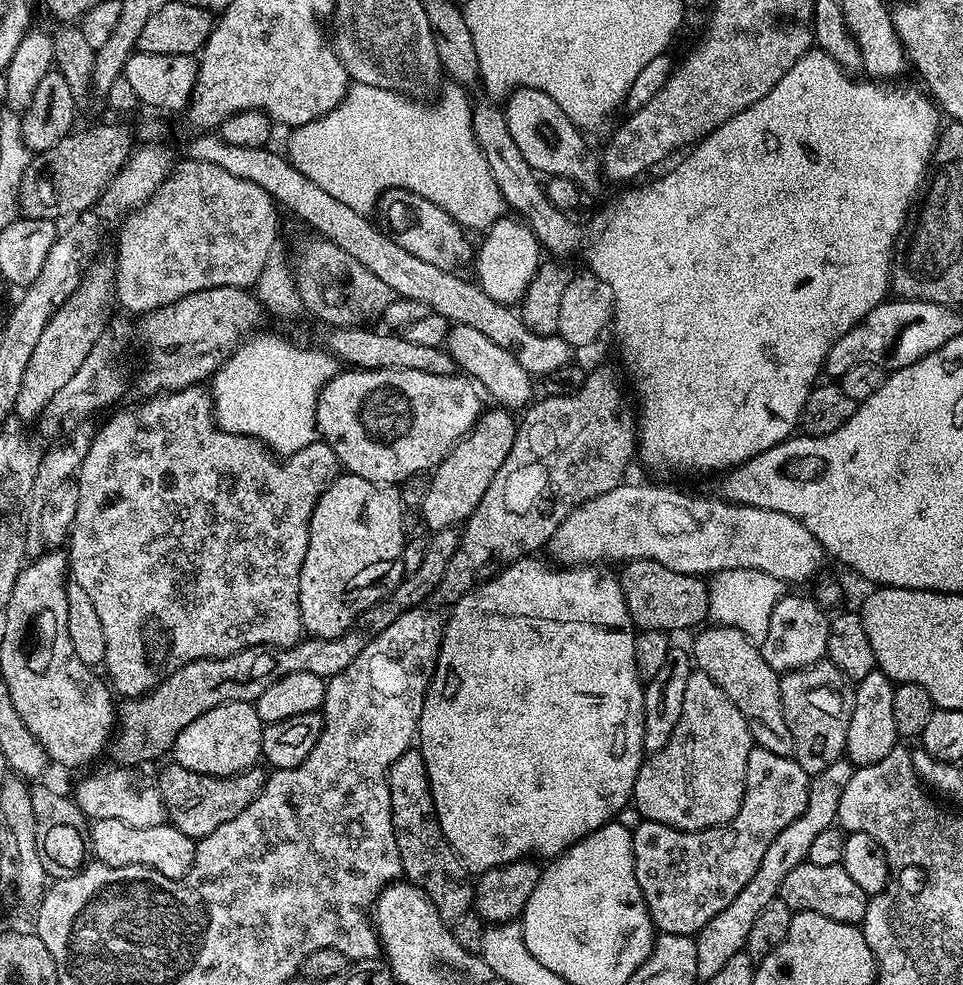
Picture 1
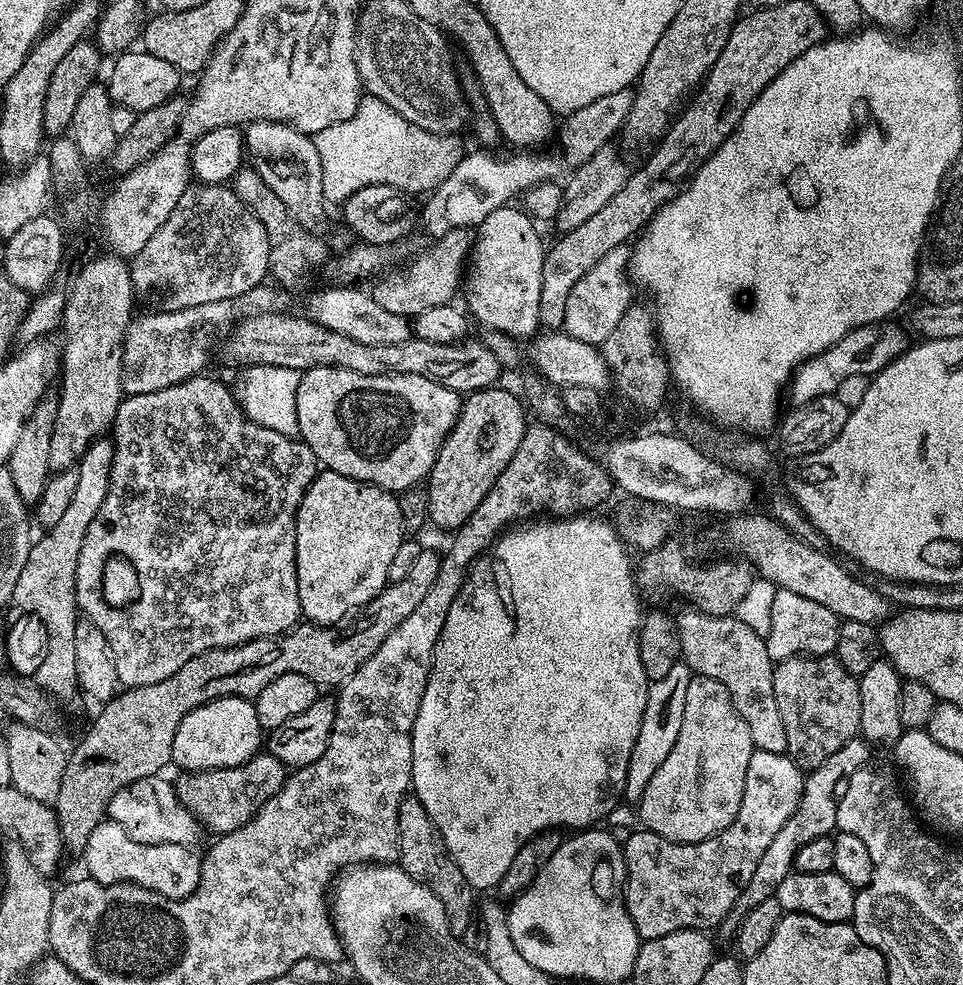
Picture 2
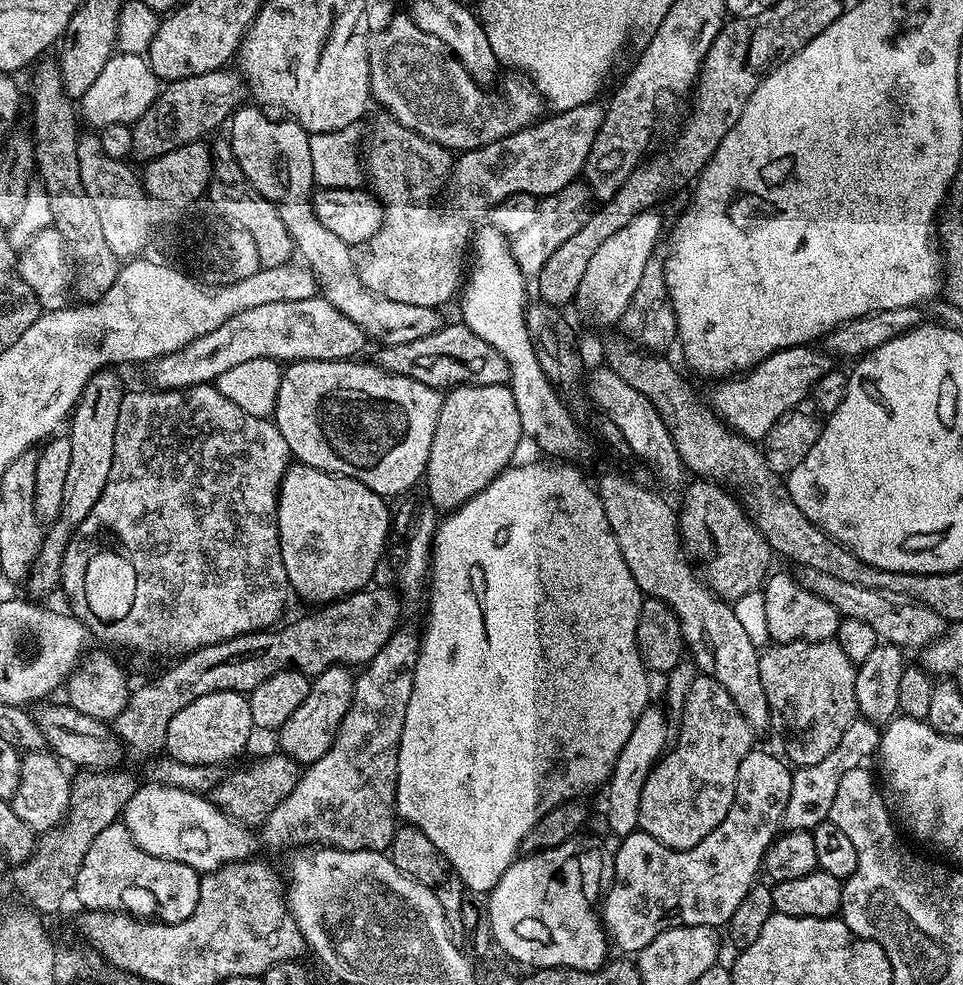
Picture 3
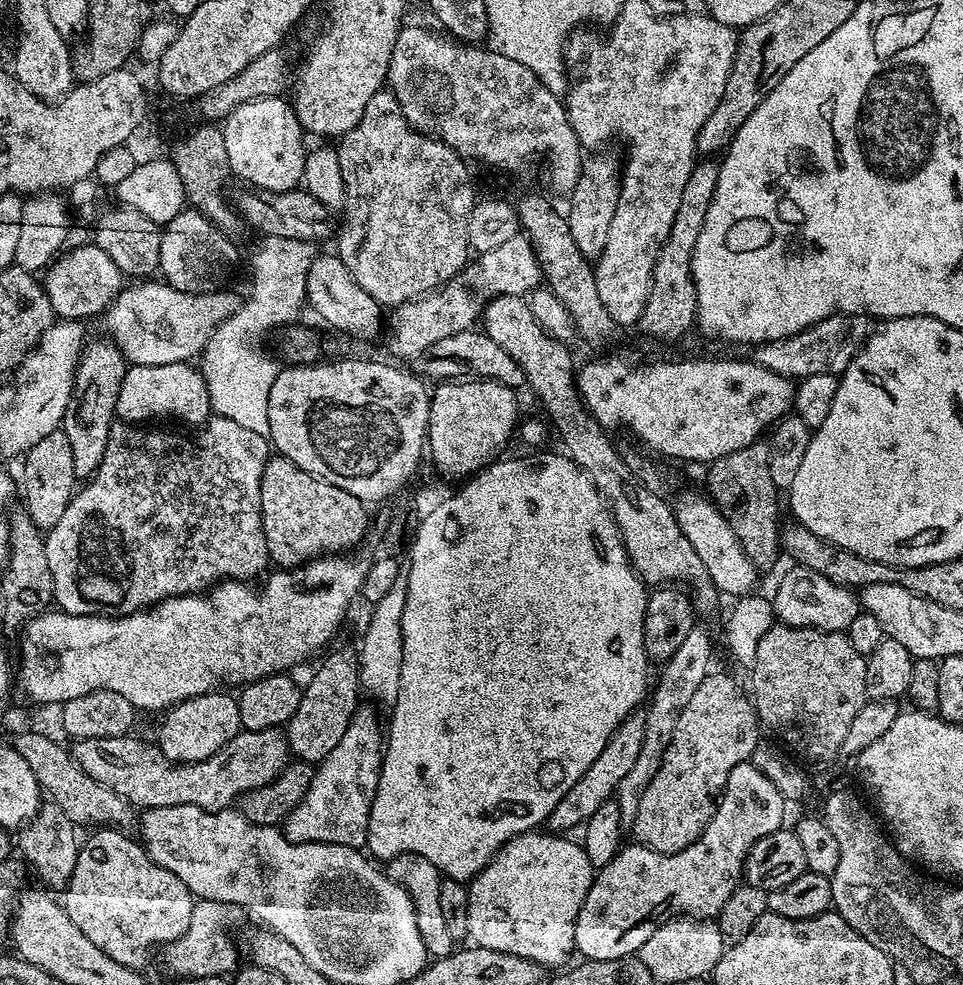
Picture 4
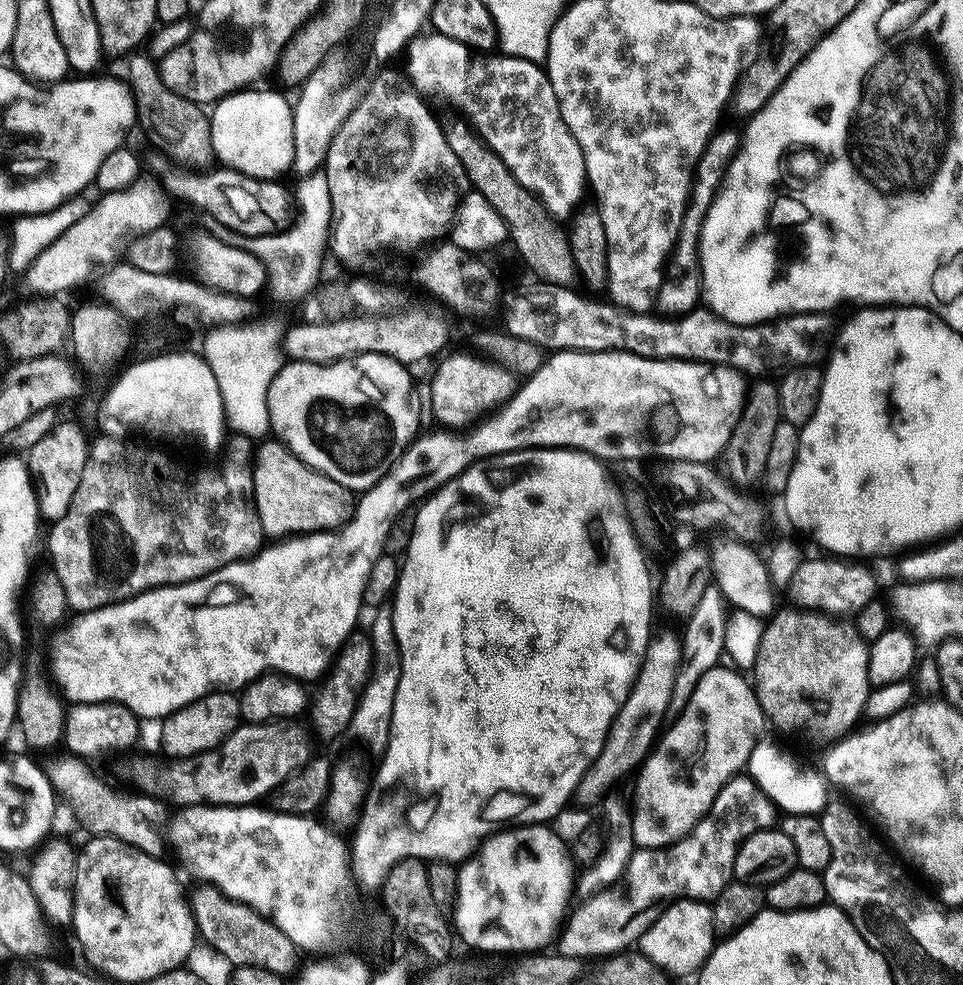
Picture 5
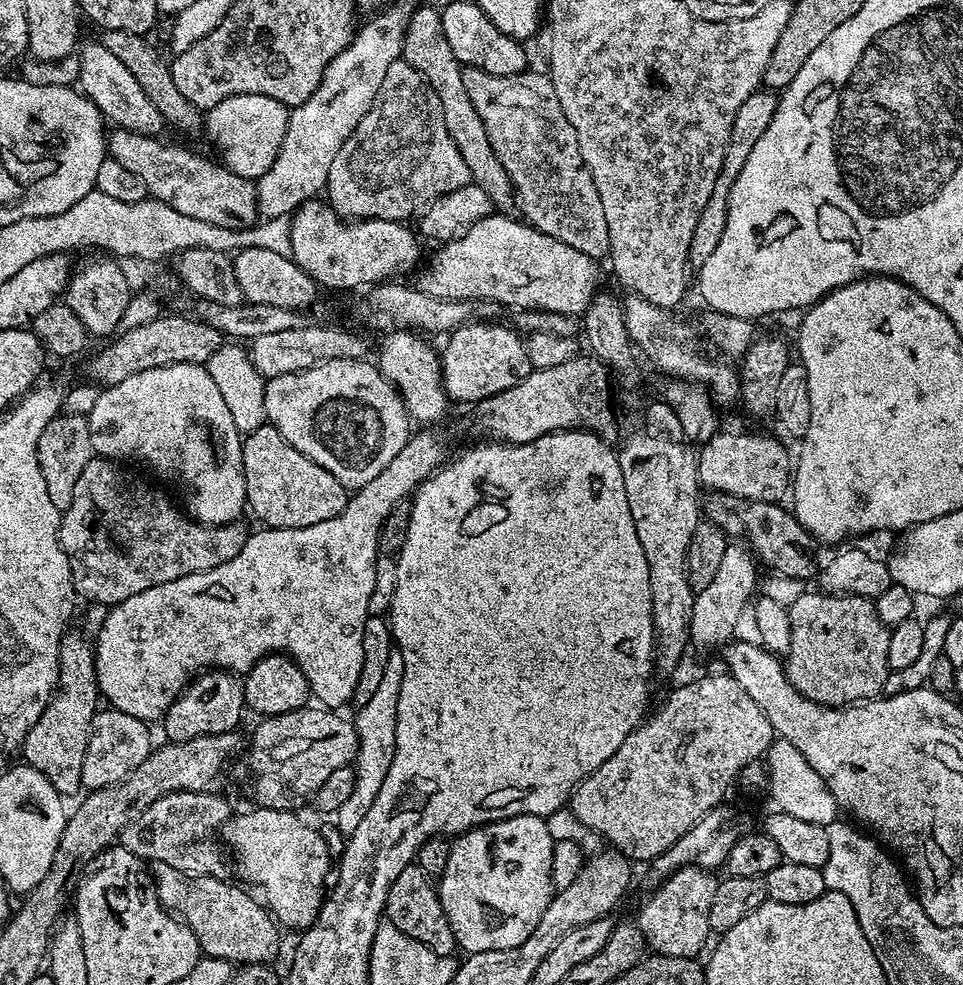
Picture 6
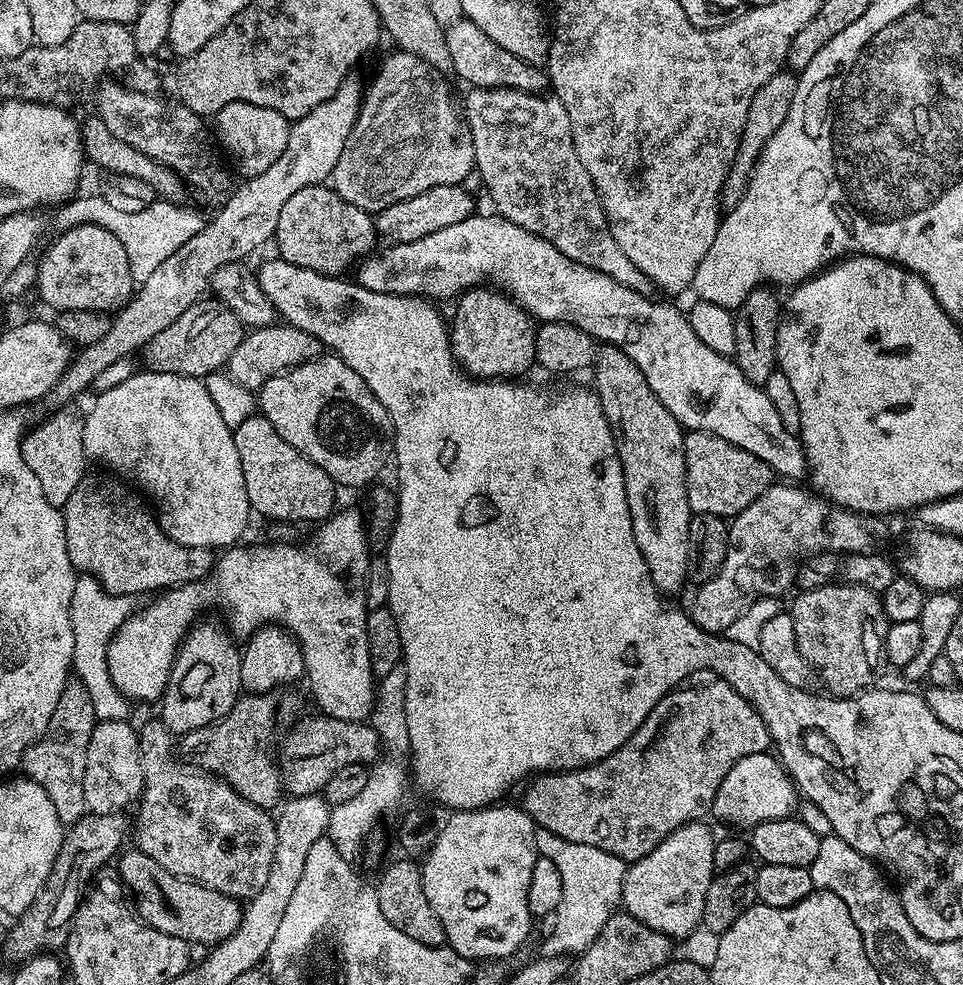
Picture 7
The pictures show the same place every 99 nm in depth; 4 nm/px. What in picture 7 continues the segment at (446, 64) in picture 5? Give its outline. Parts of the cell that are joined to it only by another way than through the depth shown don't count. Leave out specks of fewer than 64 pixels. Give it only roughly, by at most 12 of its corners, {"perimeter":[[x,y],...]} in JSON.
{"perimeter":[[472,88],[493,209],[647,293],[554,94]]}

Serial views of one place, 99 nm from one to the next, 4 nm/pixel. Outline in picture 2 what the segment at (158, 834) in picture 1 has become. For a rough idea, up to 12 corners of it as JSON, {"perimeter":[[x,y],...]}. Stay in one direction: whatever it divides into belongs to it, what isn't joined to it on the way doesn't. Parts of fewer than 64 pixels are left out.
{"perimeter":[[105,818],[82,859],[100,884],[171,900],[200,885],[186,844],[134,842]]}

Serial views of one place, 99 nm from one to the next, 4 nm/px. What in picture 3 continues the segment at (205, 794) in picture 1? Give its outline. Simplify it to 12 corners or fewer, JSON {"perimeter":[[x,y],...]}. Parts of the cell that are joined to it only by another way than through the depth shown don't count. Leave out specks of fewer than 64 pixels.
{"perimeter":[[283,754],[225,775],[210,799],[259,829],[298,786]]}

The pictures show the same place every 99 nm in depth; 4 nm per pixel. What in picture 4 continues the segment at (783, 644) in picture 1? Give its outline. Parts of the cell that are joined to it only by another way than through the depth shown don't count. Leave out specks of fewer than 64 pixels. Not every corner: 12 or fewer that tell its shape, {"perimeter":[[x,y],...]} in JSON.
{"perimeter":[[799,566],[771,593],[787,628],[847,633],[857,593]]}

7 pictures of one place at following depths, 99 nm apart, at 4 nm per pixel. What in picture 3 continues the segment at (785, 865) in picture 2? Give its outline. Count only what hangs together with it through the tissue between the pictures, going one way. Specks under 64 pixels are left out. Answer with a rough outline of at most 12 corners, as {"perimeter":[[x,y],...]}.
{"perimeter":[[857,718],[822,762],[796,768],[783,827],[825,823],[849,770],[879,753],[881,729]]}

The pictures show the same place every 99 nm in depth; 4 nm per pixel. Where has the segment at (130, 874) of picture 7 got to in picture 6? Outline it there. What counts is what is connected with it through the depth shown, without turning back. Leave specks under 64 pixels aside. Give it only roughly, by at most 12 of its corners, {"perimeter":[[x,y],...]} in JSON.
{"perimeter":[[153,861],[205,955],[268,964],[279,927],[247,889]]}

